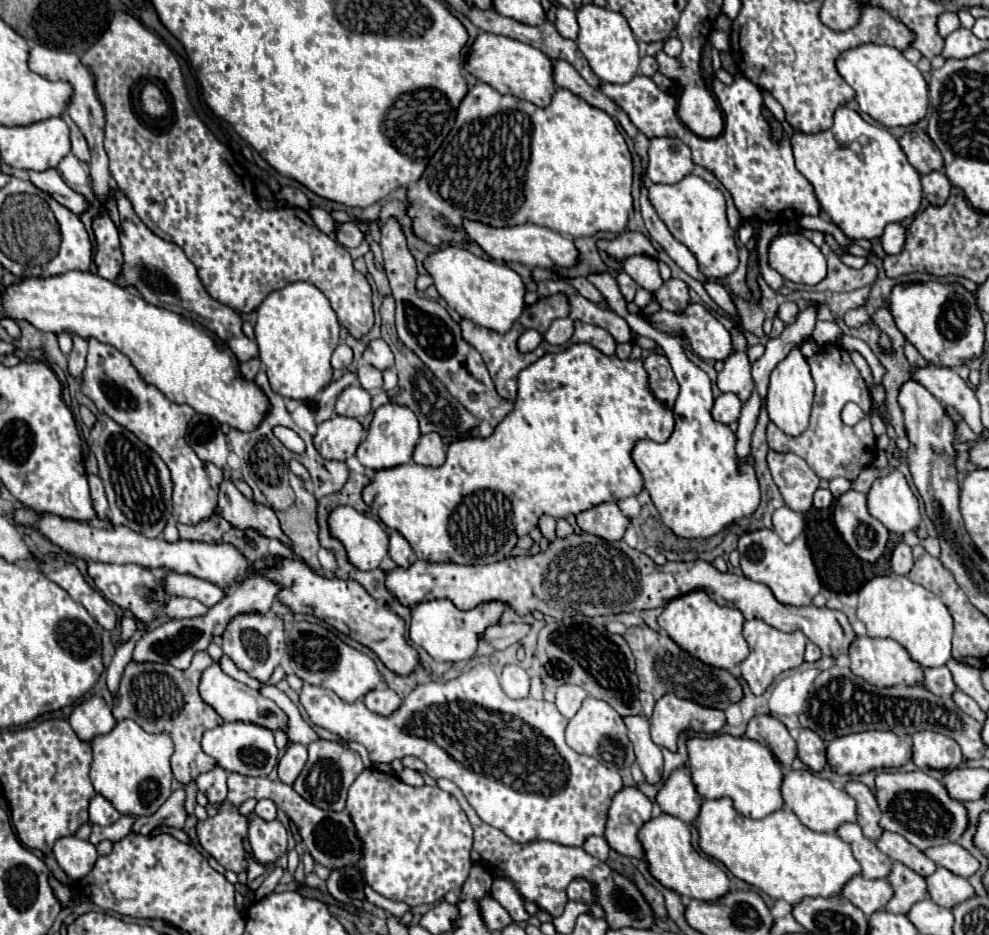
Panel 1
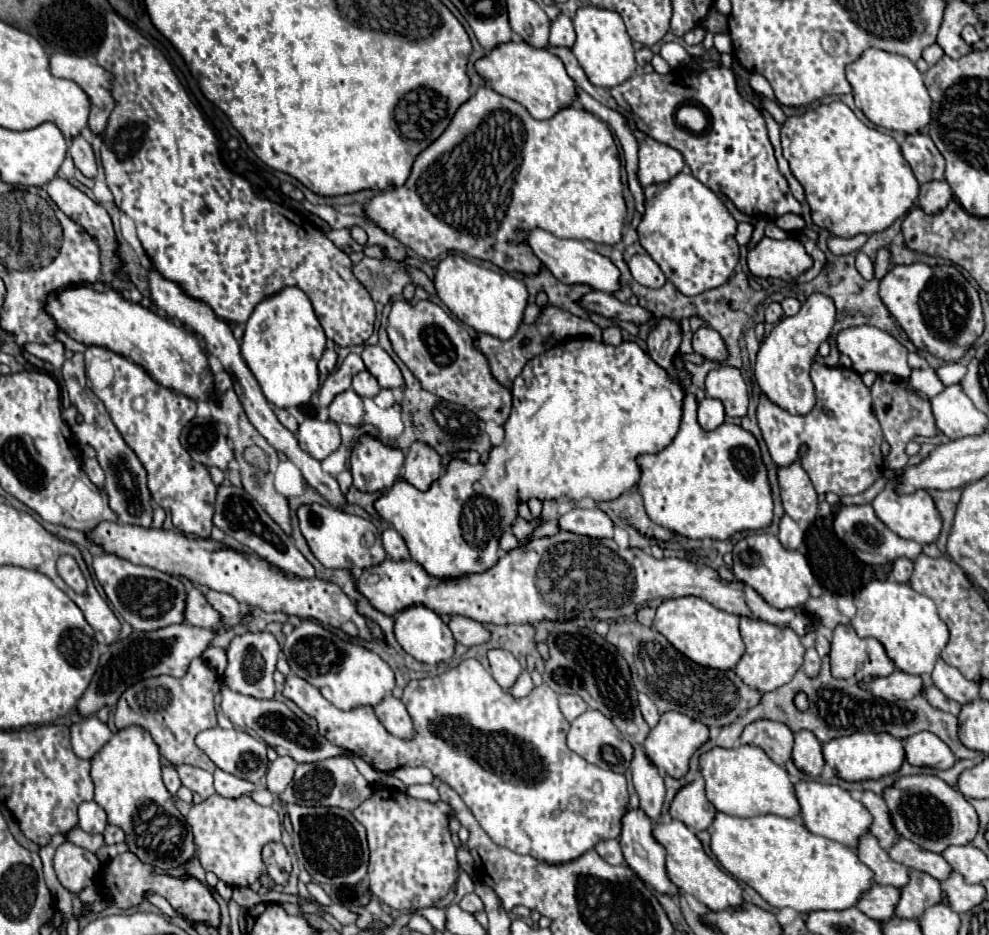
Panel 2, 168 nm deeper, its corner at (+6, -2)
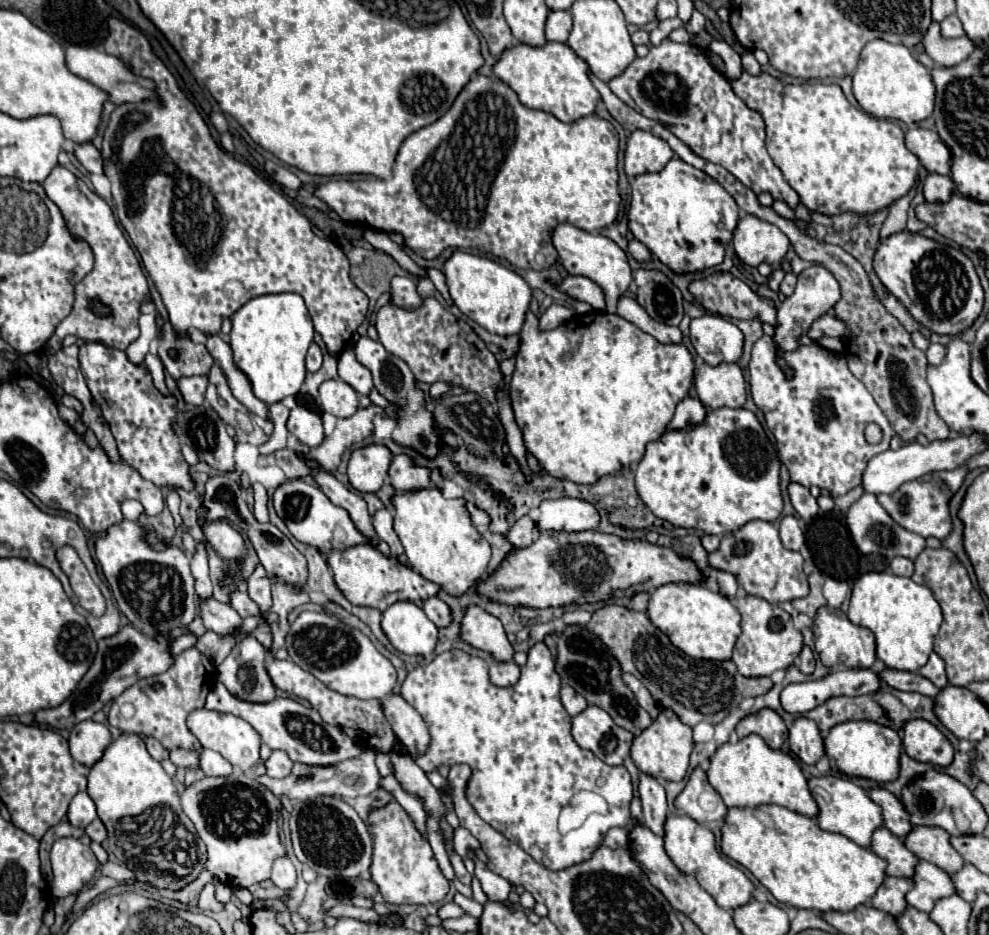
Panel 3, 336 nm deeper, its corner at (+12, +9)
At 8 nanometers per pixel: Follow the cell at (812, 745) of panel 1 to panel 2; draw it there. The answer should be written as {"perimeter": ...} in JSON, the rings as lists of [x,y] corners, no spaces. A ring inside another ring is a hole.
{"perimeter":[[[798,731],[794,733],[794,751],[792,751],[794,765],[804,771],[806,775],[818,777],[824,767],[822,757],[822,743],[816,739],[812,731]]]}

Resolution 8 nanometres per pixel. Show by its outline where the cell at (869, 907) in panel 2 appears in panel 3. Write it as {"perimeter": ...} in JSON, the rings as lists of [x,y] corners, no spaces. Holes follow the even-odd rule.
{"perimeter":[[[886,878],[884,884],[878,888],[876,896],[872,898],[872,906],[892,914],[892,916],[902,916],[906,910],[906,892],[914,886],[910,878]]]}

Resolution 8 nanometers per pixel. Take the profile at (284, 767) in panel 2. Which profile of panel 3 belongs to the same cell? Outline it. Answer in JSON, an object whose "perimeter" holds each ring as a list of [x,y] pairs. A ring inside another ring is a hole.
{"perimeter":[[[272,750],[272,756],[264,764],[268,768],[266,774],[272,778],[286,778],[294,766],[294,762],[286,756],[284,750]]]}

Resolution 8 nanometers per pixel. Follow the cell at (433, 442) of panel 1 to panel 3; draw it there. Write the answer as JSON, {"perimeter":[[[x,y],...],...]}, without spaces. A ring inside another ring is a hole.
{"perimeter":[[[406,454],[394,456],[390,464],[390,484],[396,492],[414,492],[418,488],[430,488],[430,472],[426,468],[414,466]]]}

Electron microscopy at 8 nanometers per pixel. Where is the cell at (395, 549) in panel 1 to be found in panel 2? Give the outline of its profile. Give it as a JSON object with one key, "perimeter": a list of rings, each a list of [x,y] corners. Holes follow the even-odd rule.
{"perimeter":[[[386,529],[382,533],[382,541],[384,541],[384,549],[386,549],[386,553],[388,553],[390,559],[394,559],[394,561],[410,559],[408,547],[406,547],[404,539],[396,533],[396,529]]]}

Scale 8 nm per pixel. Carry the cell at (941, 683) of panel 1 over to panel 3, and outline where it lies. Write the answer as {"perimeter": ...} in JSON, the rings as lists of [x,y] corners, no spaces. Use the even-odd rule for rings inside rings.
{"perimeter":[[[864,668],[836,670],[824,676],[822,680],[788,684],[780,694],[780,702],[782,702],[782,708],[790,714],[804,714],[834,696],[874,694],[878,688],[880,688],[880,678],[870,668],[868,670]]]}

